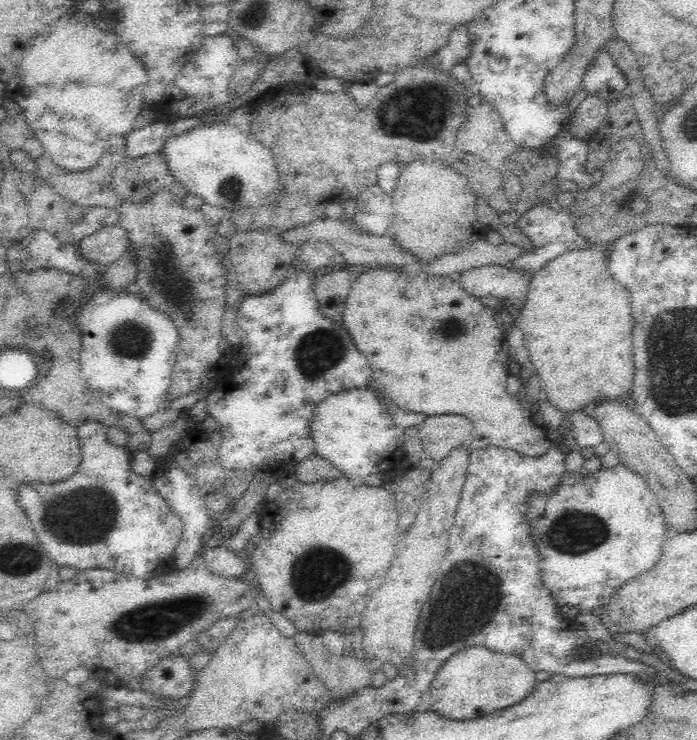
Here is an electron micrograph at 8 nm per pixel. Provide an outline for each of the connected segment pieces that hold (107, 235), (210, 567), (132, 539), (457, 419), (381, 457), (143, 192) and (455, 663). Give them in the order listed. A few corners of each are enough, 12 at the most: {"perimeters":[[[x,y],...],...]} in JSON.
{"perimeters":[[[119,224],[82,238],[78,253],[100,268],[126,254],[128,231]],[[228,547],[202,549],[208,572],[240,577],[247,559]],[[107,427],[18,488],[52,562],[151,579],[186,530]],[[428,416],[418,426],[423,453],[441,461],[465,446],[473,422]],[[368,388],[316,407],[315,454],[364,482],[388,470],[403,428]],[[162,150],[126,158],[112,188],[120,198],[144,202],[160,189],[186,198]],[[484,646],[460,650],[431,684],[456,720],[524,700],[535,671]]]}

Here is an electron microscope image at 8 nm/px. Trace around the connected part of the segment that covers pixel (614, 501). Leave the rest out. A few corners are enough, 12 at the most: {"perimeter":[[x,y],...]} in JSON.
{"perimeter":[[622,463],[532,495],[540,576],[599,611],[650,570],[663,511]]}

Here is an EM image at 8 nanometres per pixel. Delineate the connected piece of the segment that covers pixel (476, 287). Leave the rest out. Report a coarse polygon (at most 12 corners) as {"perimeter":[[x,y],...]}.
{"perimeter":[[505,266],[461,273],[460,284],[476,298],[502,299],[497,322],[509,329],[510,311],[527,300],[530,274]]}

